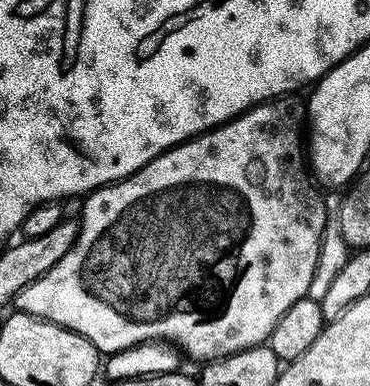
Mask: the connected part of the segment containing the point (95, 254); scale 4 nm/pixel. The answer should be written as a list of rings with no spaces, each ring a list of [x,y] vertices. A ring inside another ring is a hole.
[[[290,93],[263,103],[260,107],[252,107],[237,119],[151,160],[142,171],[136,171],[129,179],[122,179],[120,183],[93,192],[84,200],[85,216],[79,219],[77,244],[43,278],[18,293],[16,310],[22,315],[45,319],[87,337],[87,341],[99,348],[105,357],[135,349],[144,343],[168,343],[193,359],[216,361],[238,355],[247,349],[266,346],[275,333],[275,325],[283,321],[287,309],[309,298],[311,281],[315,281],[315,273],[319,269],[321,242],[329,216],[325,211],[325,199],[320,195],[322,192],[307,166],[307,147],[303,142],[303,132],[307,127],[307,103],[304,98],[297,98],[301,97]]]

